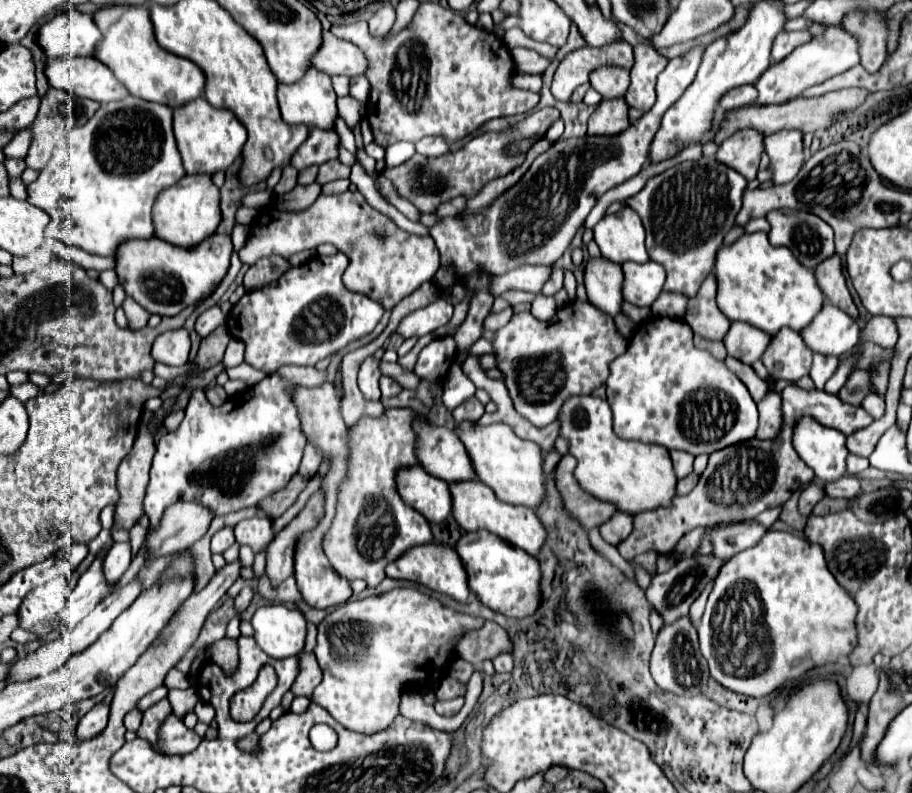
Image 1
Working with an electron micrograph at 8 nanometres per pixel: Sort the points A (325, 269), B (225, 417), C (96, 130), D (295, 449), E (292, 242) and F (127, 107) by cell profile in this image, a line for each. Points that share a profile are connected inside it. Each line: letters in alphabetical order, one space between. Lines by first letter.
A
B D
C F
E

